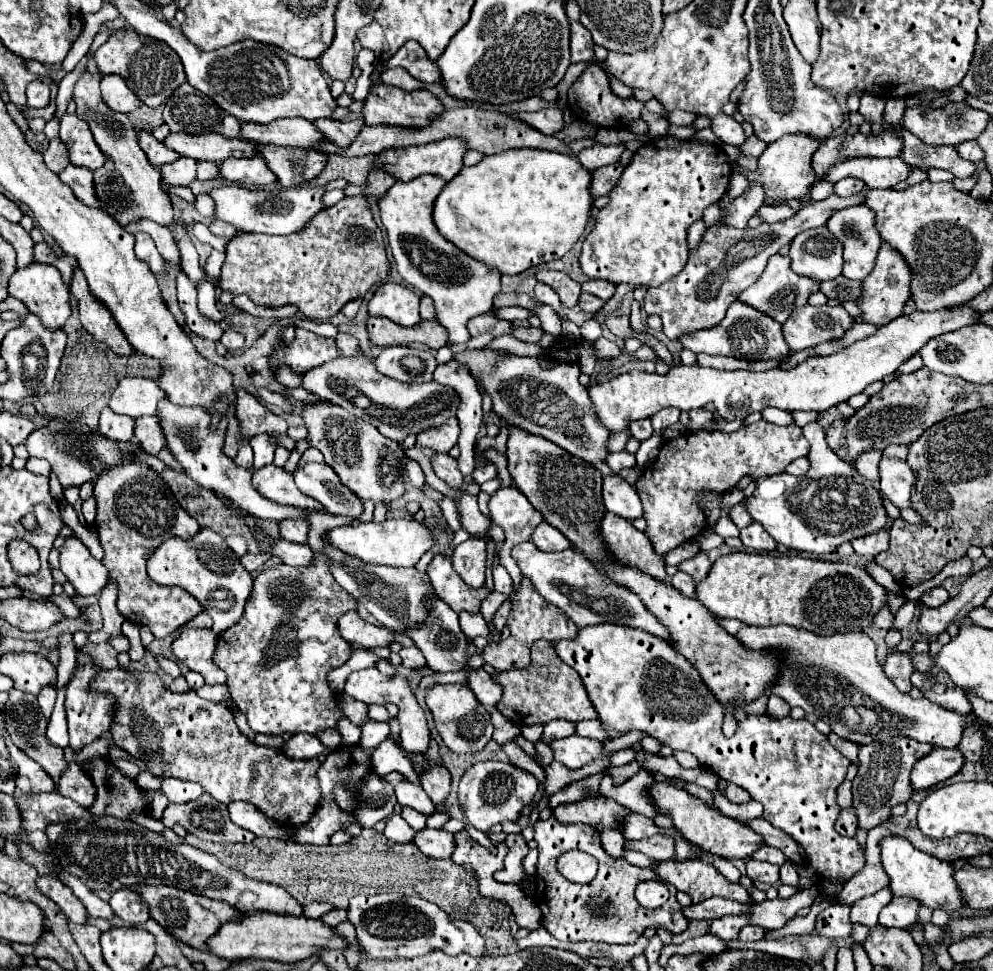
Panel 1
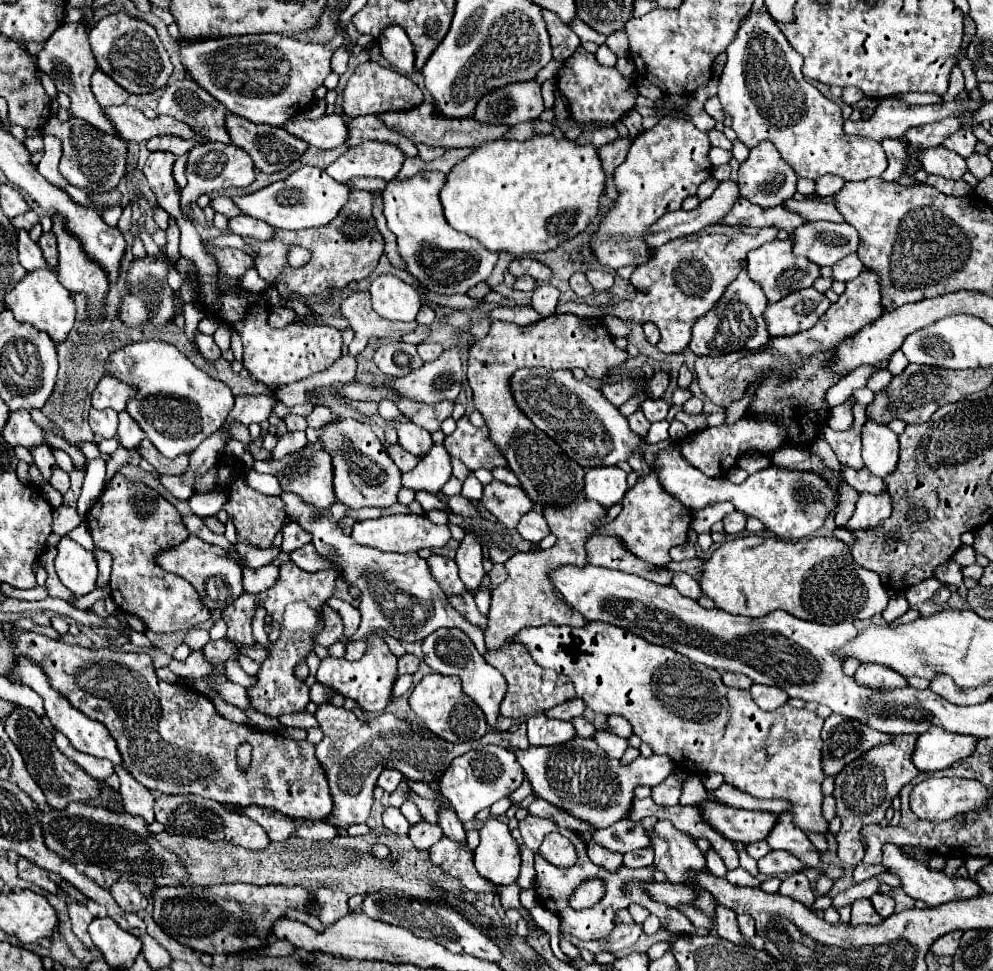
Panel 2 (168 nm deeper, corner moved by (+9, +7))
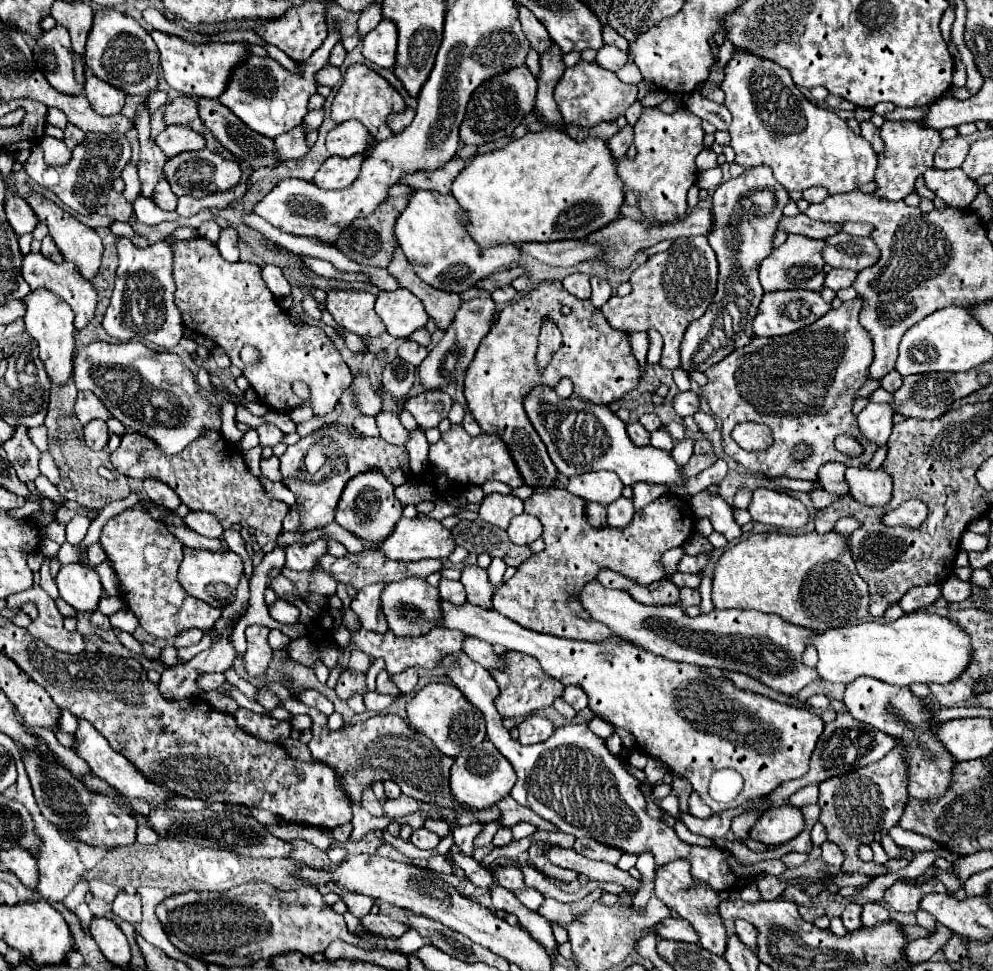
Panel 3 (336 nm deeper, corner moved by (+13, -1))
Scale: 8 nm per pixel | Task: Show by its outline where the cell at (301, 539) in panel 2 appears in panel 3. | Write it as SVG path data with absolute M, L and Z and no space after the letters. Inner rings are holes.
M317 539L315 543L309 545L289 545L287 547L287 563L285 567L295 569L295 571L311 571L317 565L317 559L327 553L327 541Z

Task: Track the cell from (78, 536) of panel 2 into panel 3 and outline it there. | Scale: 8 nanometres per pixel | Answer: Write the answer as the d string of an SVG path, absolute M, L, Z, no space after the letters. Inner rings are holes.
M99 541L93 543L93 545L87 549L87 553L89 553L89 561L91 561L91 565L99 565L101 561L107 559L107 555L105 555L105 551L103 551L103 547L101 547Z

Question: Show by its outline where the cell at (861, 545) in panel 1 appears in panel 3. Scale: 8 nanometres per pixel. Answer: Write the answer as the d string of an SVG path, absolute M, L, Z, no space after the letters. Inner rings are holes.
M849 467L845 471L845 481L849 483L849 493L867 505L885 505L891 501L891 475L879 467L879 469L855 469Z

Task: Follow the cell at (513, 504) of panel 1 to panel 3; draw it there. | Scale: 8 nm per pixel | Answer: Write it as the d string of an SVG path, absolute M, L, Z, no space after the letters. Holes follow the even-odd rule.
M499 493L485 495L479 509L479 517L483 521L489 521L501 529L507 529L509 521L521 513L523 513L523 501L519 497L499 495Z

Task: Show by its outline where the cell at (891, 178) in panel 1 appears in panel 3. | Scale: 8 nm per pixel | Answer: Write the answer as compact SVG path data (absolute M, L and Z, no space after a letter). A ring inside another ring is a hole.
M735 53L725 67L723 87L725 91L725 107L733 115L733 123L729 127L731 147L735 151L735 163L751 169L757 165L767 165L773 169L775 179L787 191L805 191L809 187L825 187L831 195L853 191L857 185L873 181L873 173L877 167L877 155L871 145L855 135L843 119L839 119L833 111L815 107L811 101L803 97L797 89L789 73L785 69L773 65L773 61L761 61L749 53Z

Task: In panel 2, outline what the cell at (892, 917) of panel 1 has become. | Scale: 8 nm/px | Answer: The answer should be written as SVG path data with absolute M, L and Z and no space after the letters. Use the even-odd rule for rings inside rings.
M875 893L875 895L871 897L871 903L873 903L875 911L877 911L879 915L883 915L883 917L891 917L891 915L895 913L895 901L893 901L893 897L889 897L889 895Z

